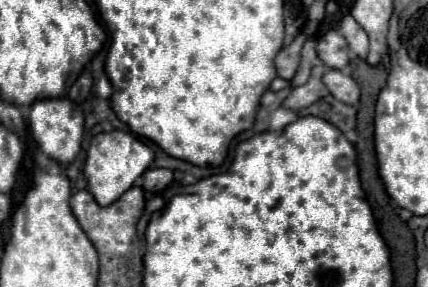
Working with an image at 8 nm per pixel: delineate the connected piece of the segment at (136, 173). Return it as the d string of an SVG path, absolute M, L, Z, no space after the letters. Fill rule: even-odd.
M110 131L110 133L98 133L86 155L86 165L84 165L84 175L88 179L88 189L92 191L94 199L100 205L114 203L128 187L134 185L134 181L150 167L154 161L154 151L144 145L136 135L126 133L126 131Z

